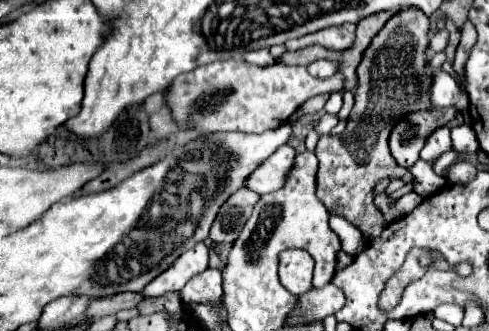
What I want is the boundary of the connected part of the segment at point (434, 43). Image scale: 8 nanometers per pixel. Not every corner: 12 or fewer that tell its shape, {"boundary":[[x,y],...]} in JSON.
{"boundary":[[446,29],[434,33],[430,49],[434,53],[444,51],[448,45]]}

